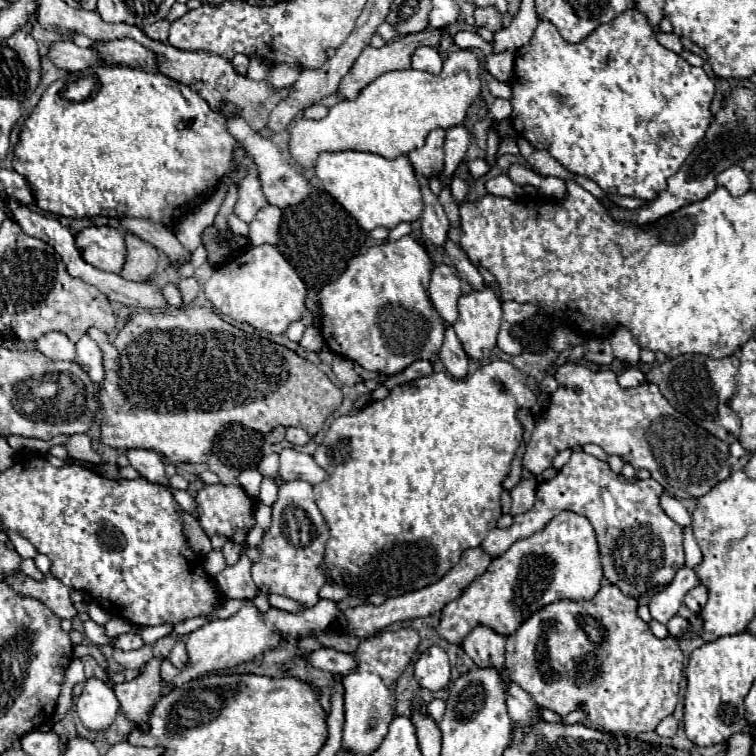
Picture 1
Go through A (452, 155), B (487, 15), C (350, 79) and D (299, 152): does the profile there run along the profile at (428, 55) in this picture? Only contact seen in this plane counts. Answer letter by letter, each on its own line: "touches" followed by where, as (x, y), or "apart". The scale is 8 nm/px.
A: apart
B: apart
C: touches (415, 48)
D: touches (428, 71)

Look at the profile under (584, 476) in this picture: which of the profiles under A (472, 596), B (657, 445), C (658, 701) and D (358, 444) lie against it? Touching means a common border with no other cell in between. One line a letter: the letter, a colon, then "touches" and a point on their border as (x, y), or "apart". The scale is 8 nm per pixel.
A: touches (548, 522)
B: touches (658, 482)
C: touches (621, 590)
D: touches (487, 534)

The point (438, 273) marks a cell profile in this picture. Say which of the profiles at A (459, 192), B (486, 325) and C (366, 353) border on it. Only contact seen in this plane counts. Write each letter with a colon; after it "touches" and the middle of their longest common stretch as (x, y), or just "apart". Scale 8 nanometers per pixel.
A: apart
B: touches (457, 309)
C: touches (430, 298)

